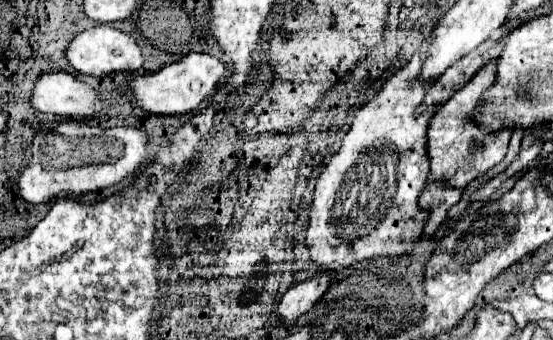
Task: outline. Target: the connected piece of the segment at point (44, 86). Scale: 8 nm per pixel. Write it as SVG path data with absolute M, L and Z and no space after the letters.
M45 72L37 76L31 90L31 106L39 112L59 116L79 114L85 120L103 108L97 92L67 72Z

